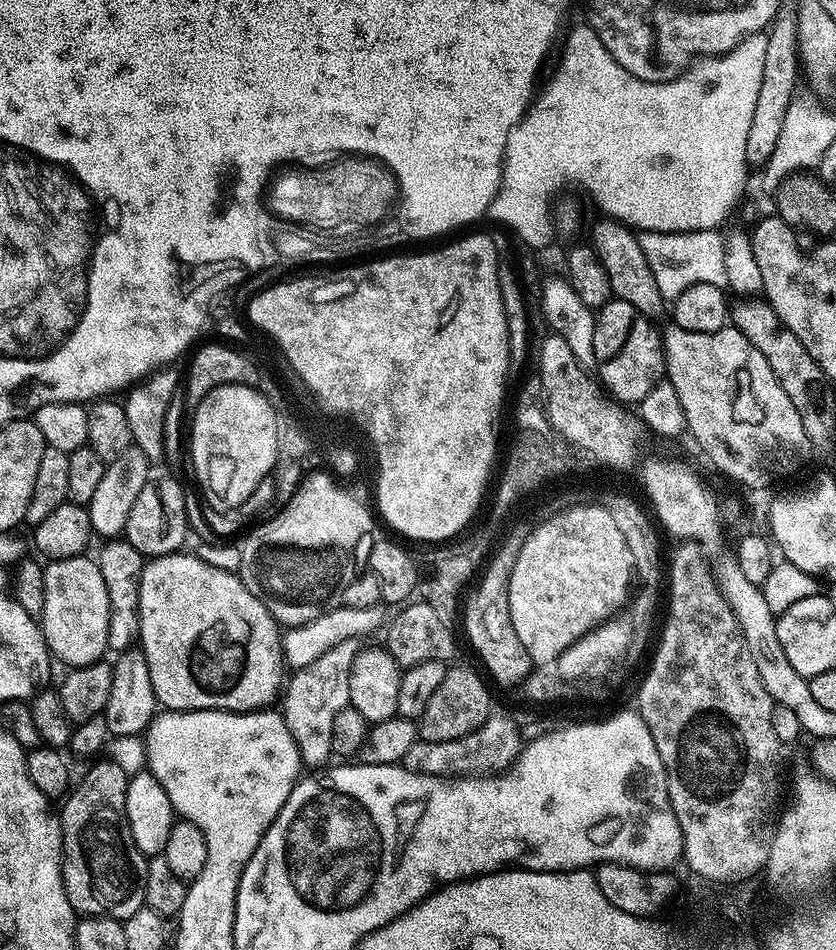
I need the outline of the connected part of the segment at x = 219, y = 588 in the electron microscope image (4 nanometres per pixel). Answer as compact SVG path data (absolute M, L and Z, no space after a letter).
M181 550L172 552L168 556L153 556L147 561L140 575L140 634L138 648L144 652L146 664L150 672L150 684L154 688L157 705L177 712L202 712L205 710L219 710L222 712L254 712L272 706L281 695L286 684L286 661L284 658L284 645L282 643L282 628L276 619L246 590L235 572L218 570L218 566L210 566L210 562L202 562L202 558Z

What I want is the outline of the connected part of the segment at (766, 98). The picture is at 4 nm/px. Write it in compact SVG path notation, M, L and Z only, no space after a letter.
M787 8L777 13L767 31L765 61L762 66L761 89L749 133L746 134L746 162L754 168L765 164L774 151L778 138L784 135L787 118L791 113L792 100L800 82L799 48L797 46L797 20L795 13Z

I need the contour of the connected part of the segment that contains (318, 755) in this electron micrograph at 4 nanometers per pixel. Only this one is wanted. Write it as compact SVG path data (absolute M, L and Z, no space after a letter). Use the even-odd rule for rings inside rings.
M347 640L334 646L334 650L322 654L318 662L310 662L310 666L295 669L283 689L282 717L298 748L301 765L308 767L309 764L312 767L309 769L319 769L329 763L328 759L333 759L330 729L333 726L334 714L338 710L349 707L350 670L357 651L358 644L355 640ZM319 764L324 765L319 766Z

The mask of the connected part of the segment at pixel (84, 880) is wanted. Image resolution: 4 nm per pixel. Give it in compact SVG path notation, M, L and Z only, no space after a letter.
M111 758L103 759L95 761L97 764L81 778L80 785L78 780L63 801L64 809L59 809L58 812L64 839L64 889L66 898L70 898L70 906L77 914L85 917L111 916L112 919L123 922L139 908L145 907L148 860L138 850L138 846L134 846L126 818L126 790L130 777Z

